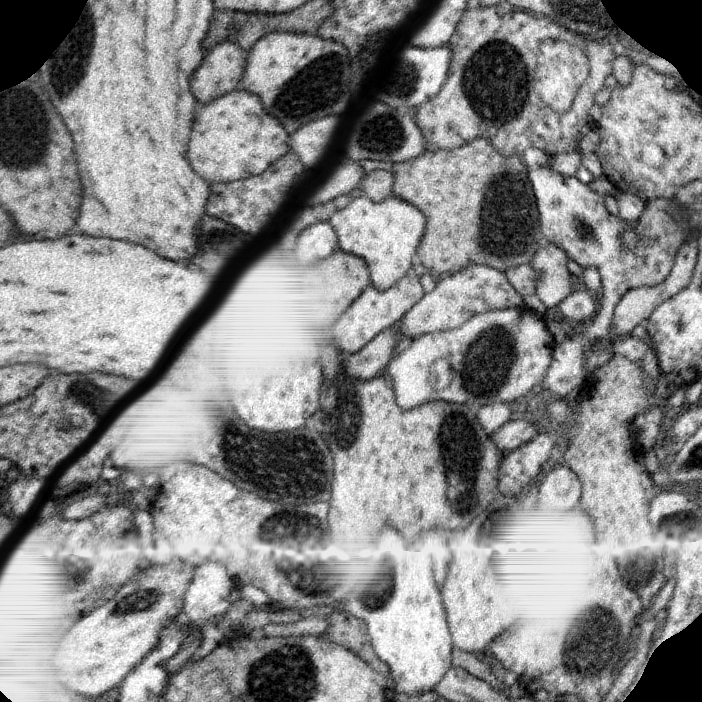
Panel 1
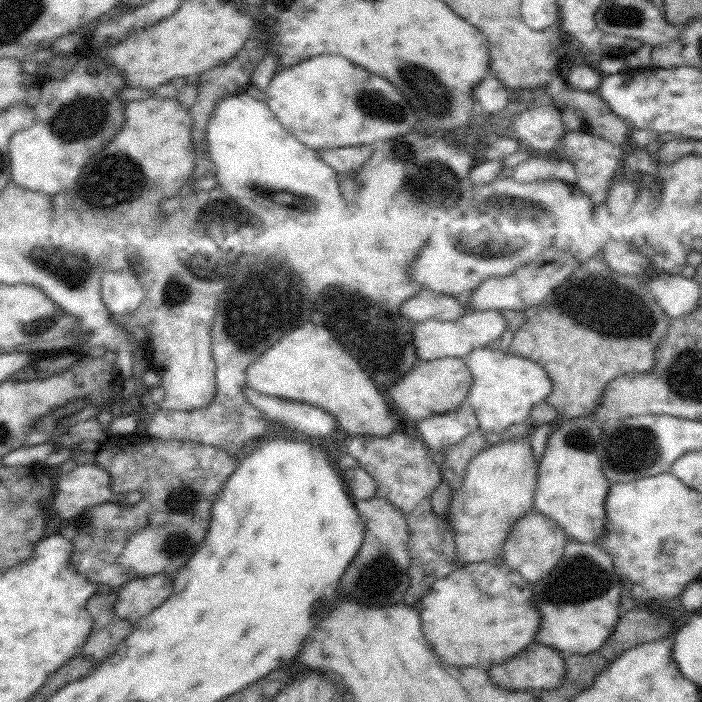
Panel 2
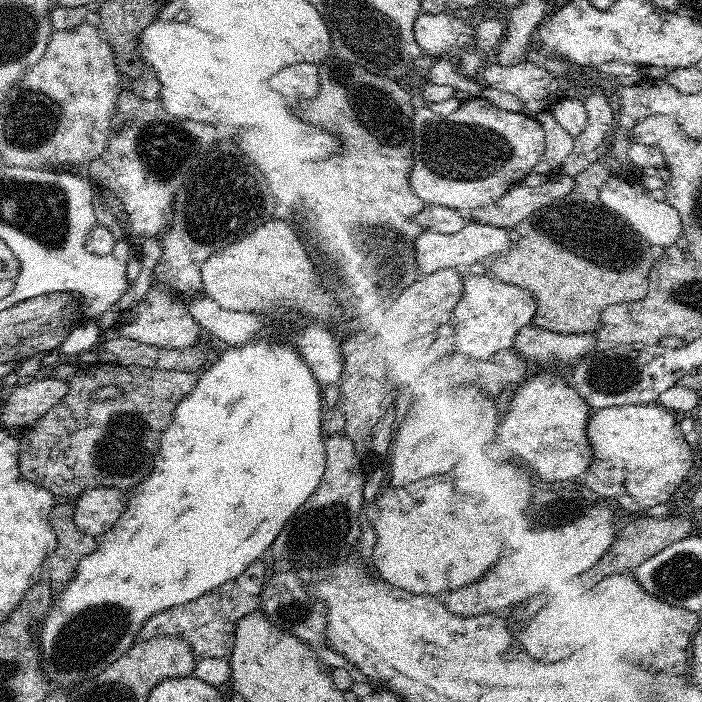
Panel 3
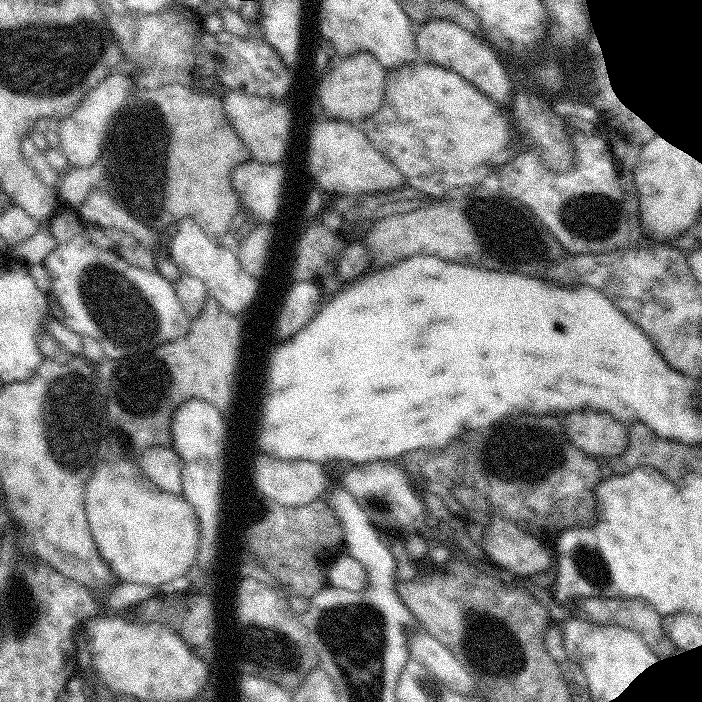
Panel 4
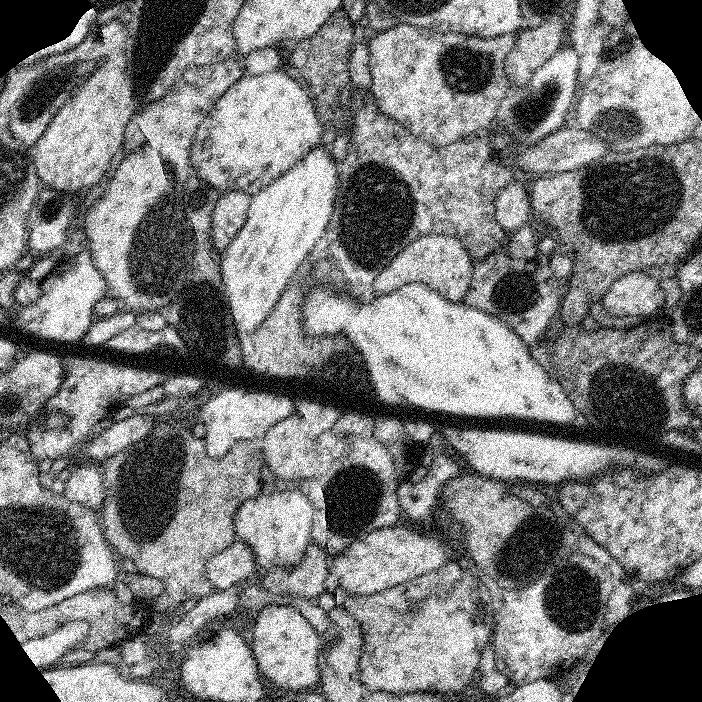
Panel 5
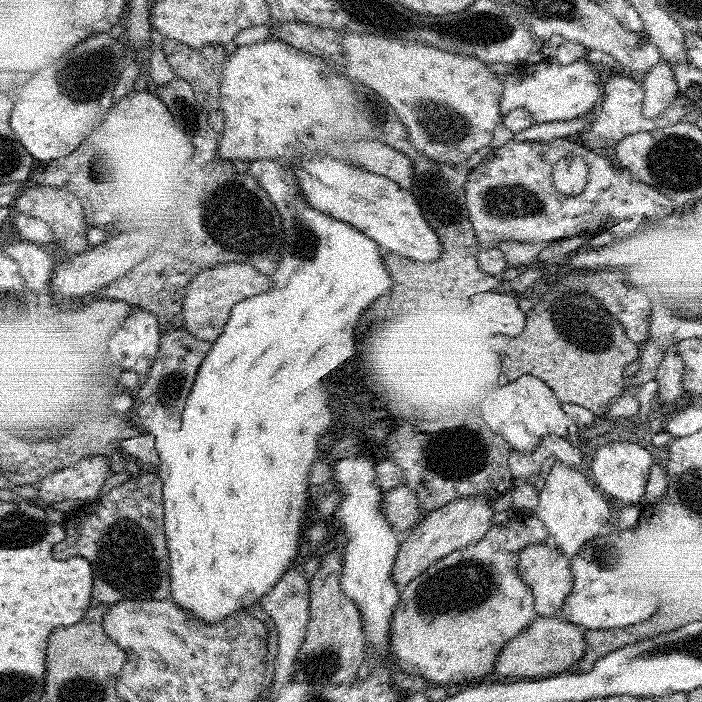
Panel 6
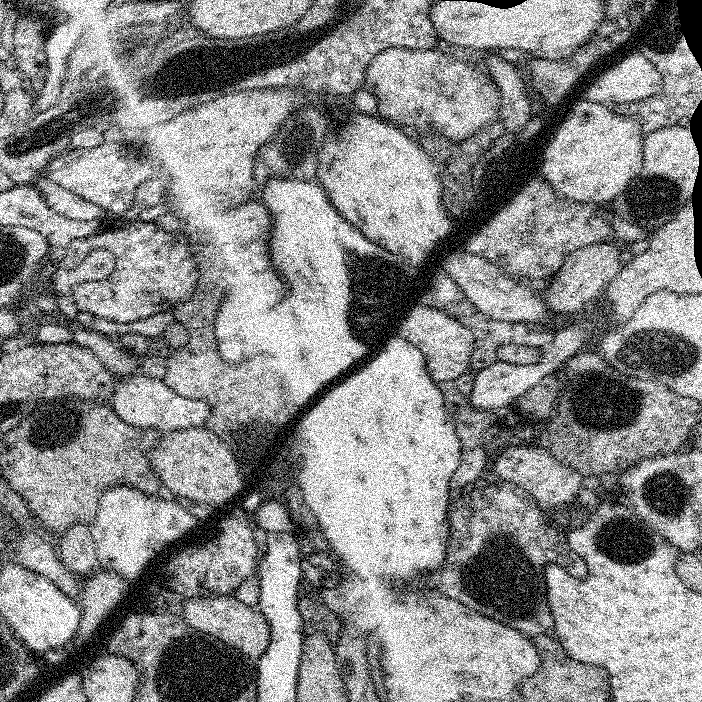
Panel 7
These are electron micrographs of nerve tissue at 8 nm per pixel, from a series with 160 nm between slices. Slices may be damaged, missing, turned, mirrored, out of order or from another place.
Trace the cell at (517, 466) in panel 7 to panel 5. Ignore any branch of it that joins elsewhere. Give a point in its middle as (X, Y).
(638, 293)

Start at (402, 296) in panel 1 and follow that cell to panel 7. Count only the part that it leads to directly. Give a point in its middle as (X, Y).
(139, 400)

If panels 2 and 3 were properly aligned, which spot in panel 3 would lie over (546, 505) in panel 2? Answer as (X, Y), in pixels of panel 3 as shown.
(503, 432)

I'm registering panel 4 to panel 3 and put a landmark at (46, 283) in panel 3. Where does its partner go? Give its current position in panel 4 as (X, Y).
(414, 621)

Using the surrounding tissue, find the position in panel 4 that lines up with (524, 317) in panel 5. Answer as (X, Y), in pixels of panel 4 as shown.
(397, 485)

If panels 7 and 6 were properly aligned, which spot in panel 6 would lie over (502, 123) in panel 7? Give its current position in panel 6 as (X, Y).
(162, 40)

